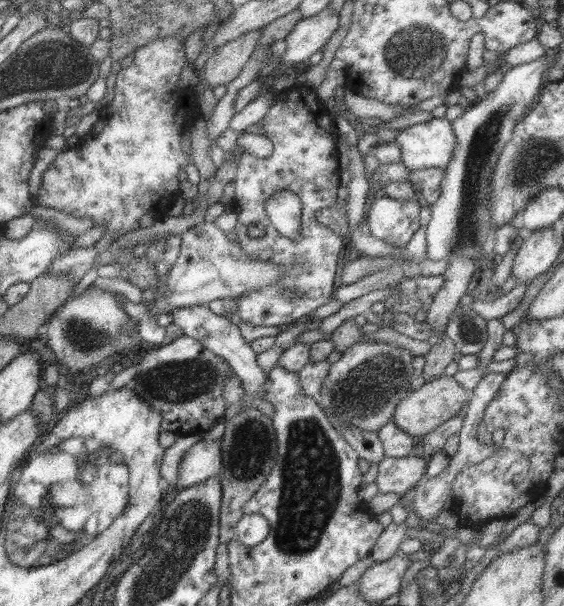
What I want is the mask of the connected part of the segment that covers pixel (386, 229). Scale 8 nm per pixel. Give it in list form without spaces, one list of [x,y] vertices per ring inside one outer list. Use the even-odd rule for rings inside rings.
[[[377,194],[366,213],[370,235],[392,247],[404,247],[419,228],[419,209],[417,202]]]

